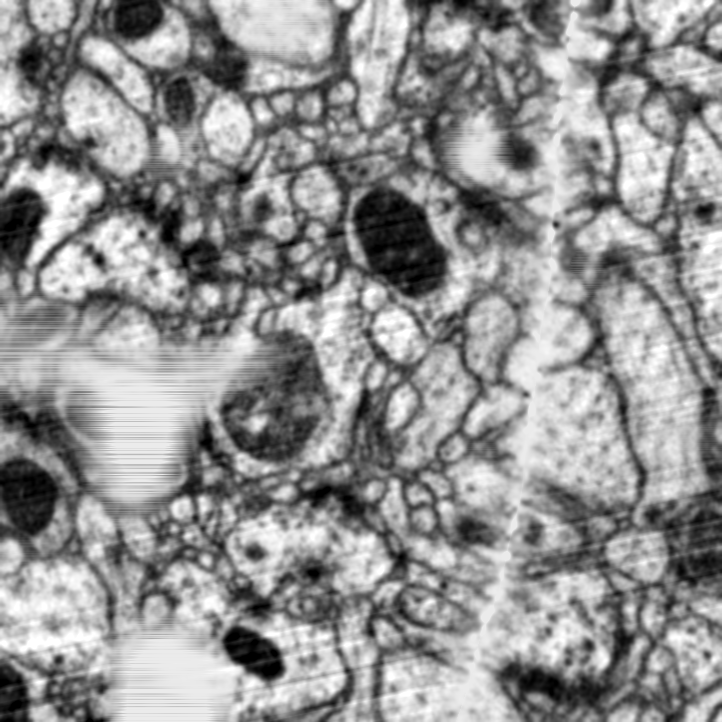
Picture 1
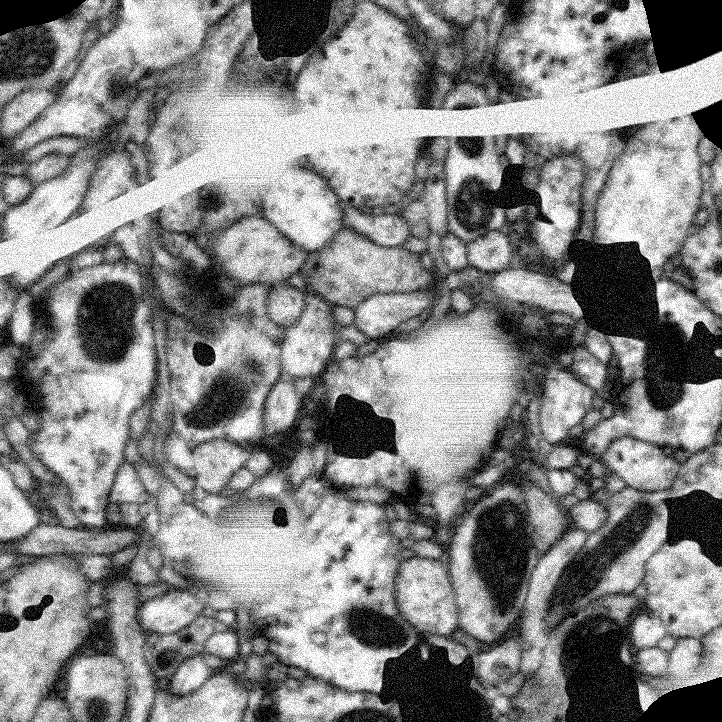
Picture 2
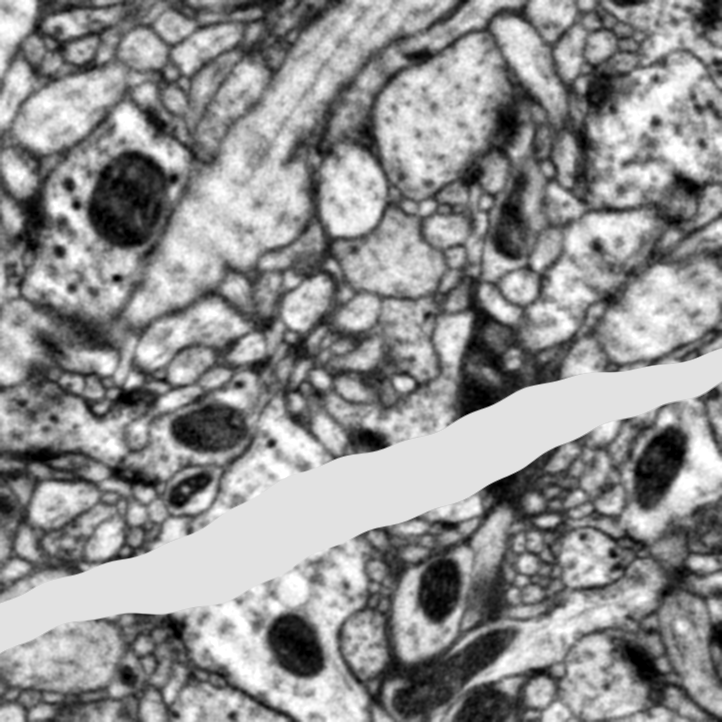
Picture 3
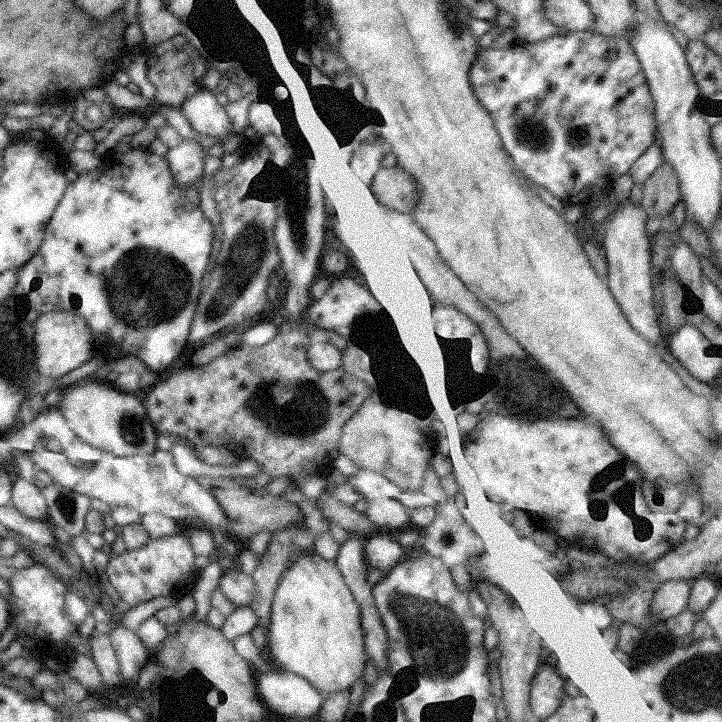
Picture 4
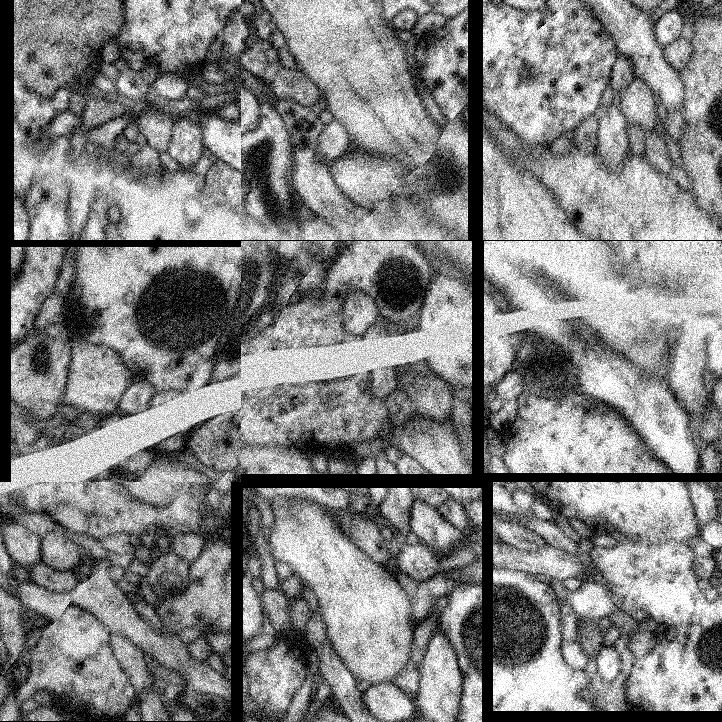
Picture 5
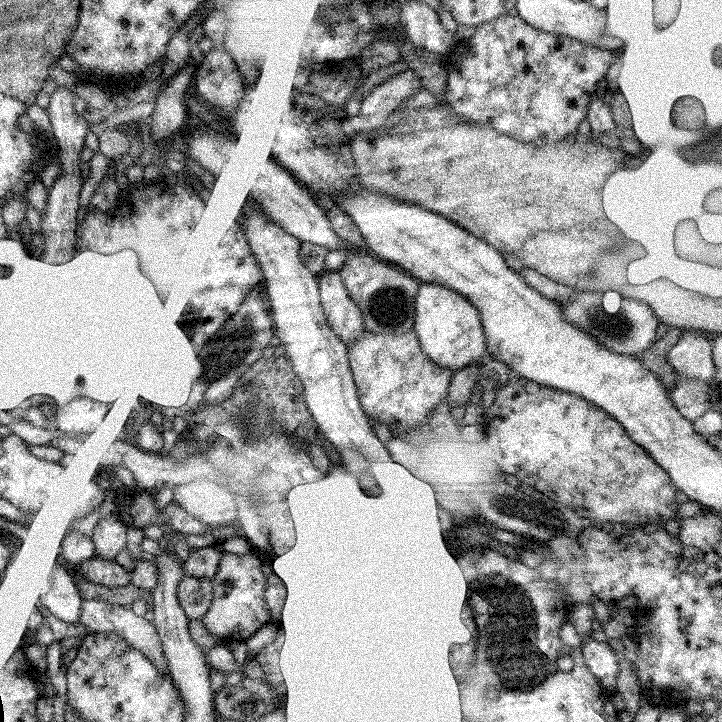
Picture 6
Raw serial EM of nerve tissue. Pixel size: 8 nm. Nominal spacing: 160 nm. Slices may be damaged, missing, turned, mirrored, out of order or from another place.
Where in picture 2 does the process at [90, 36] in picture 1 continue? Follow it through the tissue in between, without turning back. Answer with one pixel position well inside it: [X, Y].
[193, 670]

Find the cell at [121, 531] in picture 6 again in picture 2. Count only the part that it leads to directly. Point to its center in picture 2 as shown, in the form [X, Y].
[648, 628]

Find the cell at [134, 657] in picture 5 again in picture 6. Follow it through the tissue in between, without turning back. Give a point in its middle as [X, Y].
[100, 617]

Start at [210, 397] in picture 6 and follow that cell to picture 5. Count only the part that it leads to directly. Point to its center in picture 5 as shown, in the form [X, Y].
[250, 277]

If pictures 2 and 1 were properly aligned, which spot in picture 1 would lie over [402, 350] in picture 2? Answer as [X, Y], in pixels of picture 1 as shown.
[352, 413]

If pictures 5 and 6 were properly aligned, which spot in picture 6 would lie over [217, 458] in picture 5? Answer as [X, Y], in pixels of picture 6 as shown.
[229, 452]

